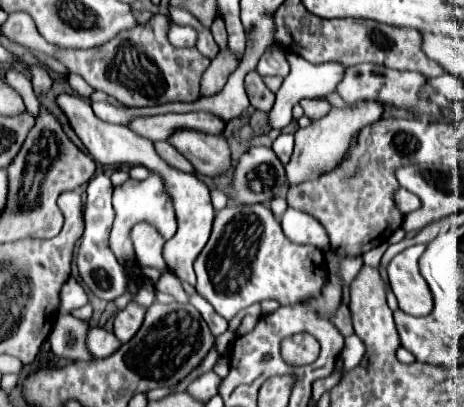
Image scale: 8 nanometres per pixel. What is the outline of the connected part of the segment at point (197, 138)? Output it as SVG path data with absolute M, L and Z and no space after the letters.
M176 131L168 139L196 167L200 175L220 177L234 169L230 145L224 137L214 137L198 131Z

